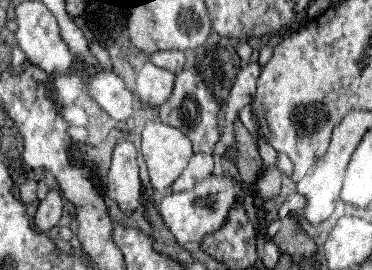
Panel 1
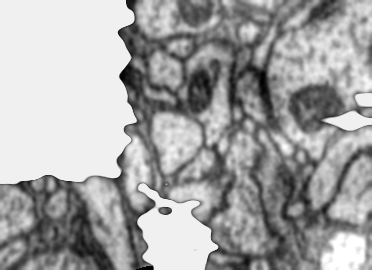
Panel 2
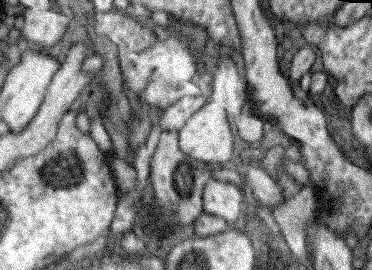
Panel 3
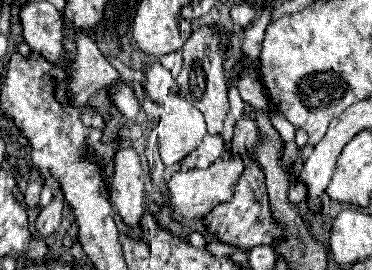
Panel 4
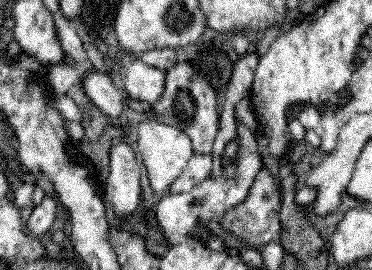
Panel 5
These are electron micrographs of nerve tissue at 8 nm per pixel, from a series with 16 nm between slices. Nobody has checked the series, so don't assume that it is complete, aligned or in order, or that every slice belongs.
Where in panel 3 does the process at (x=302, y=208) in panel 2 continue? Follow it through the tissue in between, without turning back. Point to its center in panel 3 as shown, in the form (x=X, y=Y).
(x=92, y=63)

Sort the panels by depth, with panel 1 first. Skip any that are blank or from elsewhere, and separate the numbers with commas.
1, 5, 3, 4, 2

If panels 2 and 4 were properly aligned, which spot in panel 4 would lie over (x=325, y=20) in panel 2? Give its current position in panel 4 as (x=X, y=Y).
(x=325, y=7)

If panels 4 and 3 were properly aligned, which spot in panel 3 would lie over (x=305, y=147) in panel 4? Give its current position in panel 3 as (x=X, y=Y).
(x=76, y=112)

